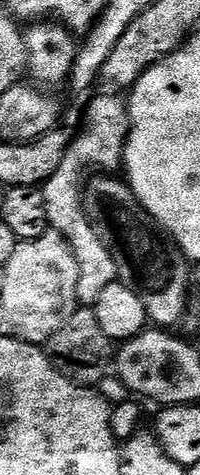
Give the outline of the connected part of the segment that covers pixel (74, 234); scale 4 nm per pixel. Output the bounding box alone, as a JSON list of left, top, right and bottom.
[42,93,132,305]

